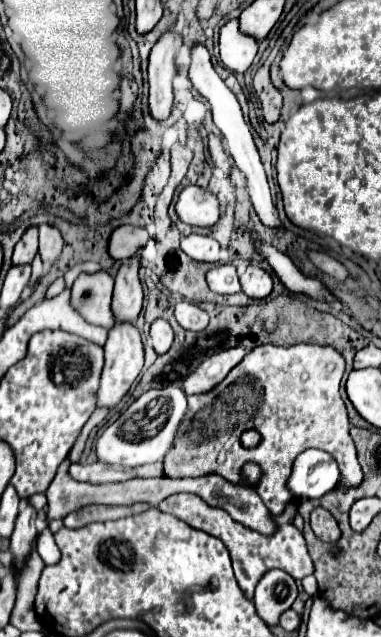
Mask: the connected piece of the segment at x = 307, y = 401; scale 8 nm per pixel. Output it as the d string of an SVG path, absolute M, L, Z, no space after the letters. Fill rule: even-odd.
M266 344L252 348L216 390L188 396L188 418L184 418L180 438L164 460L166 476L184 478L212 472L242 484L242 464L256 462L262 468L256 490L266 508L272 514L280 514L290 502L284 480L288 480L294 458L306 448L322 448L340 464L340 482L344 486L358 486L362 470L350 438L346 404L340 396L344 368L342 354L332 346L294 344L284 348ZM204 408L208 408L208 416L204 414L204 418L200 418ZM248 428L256 428L262 436L260 446L252 452L240 446L240 434Z

